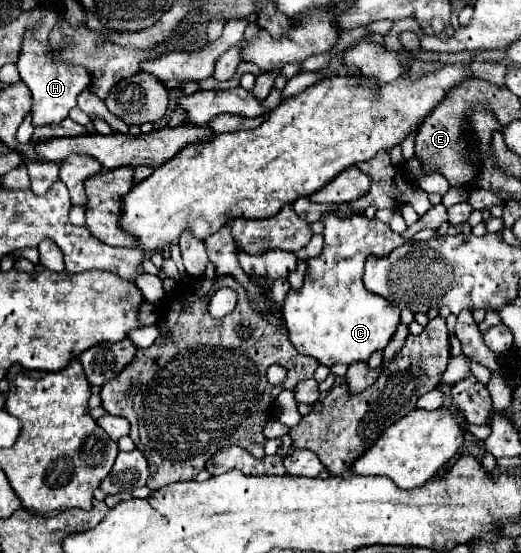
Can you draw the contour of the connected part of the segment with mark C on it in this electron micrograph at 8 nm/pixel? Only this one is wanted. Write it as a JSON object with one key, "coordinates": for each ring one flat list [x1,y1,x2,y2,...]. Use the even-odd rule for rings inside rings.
{"coordinates":[[328,210,320,222,324,224,324,248,320,256,306,262,308,268,302,288,290,290,282,304,288,340,300,354,314,356,324,366,368,360,372,352,382,350,390,342,400,324,400,310,364,288,364,260,368,256,388,256,404,244,404,238,388,224,378,218,370,220,364,214,338,218,334,210]]}

